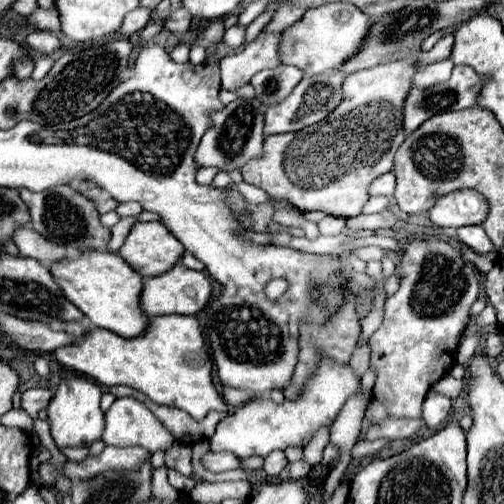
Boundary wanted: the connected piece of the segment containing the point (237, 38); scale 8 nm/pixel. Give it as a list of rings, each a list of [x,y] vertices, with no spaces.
[[[237,25],[227,29],[223,35],[223,45],[231,47],[231,49],[239,49],[243,45],[243,41],[245,41],[245,29],[237,27]]]

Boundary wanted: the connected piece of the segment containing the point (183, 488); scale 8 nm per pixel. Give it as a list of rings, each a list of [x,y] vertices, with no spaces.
[[[169,469],[169,483],[179,491],[179,493],[183,493],[183,495],[187,495],[193,487],[195,487],[195,477],[187,477],[187,475],[181,475],[179,471],[175,471],[175,469]]]

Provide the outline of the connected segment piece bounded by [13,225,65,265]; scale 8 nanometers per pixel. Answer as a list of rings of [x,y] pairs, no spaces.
[[[29,225],[27,227],[19,227],[19,231],[15,231],[13,243],[17,245],[19,255],[37,259],[39,263],[45,263],[45,265],[51,265],[51,263],[55,263],[55,259],[59,261],[59,259],[65,257],[65,253],[55,243],[51,243],[49,239],[39,235]]]

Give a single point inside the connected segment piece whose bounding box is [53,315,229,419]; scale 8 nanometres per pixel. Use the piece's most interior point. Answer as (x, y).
(156, 363)

